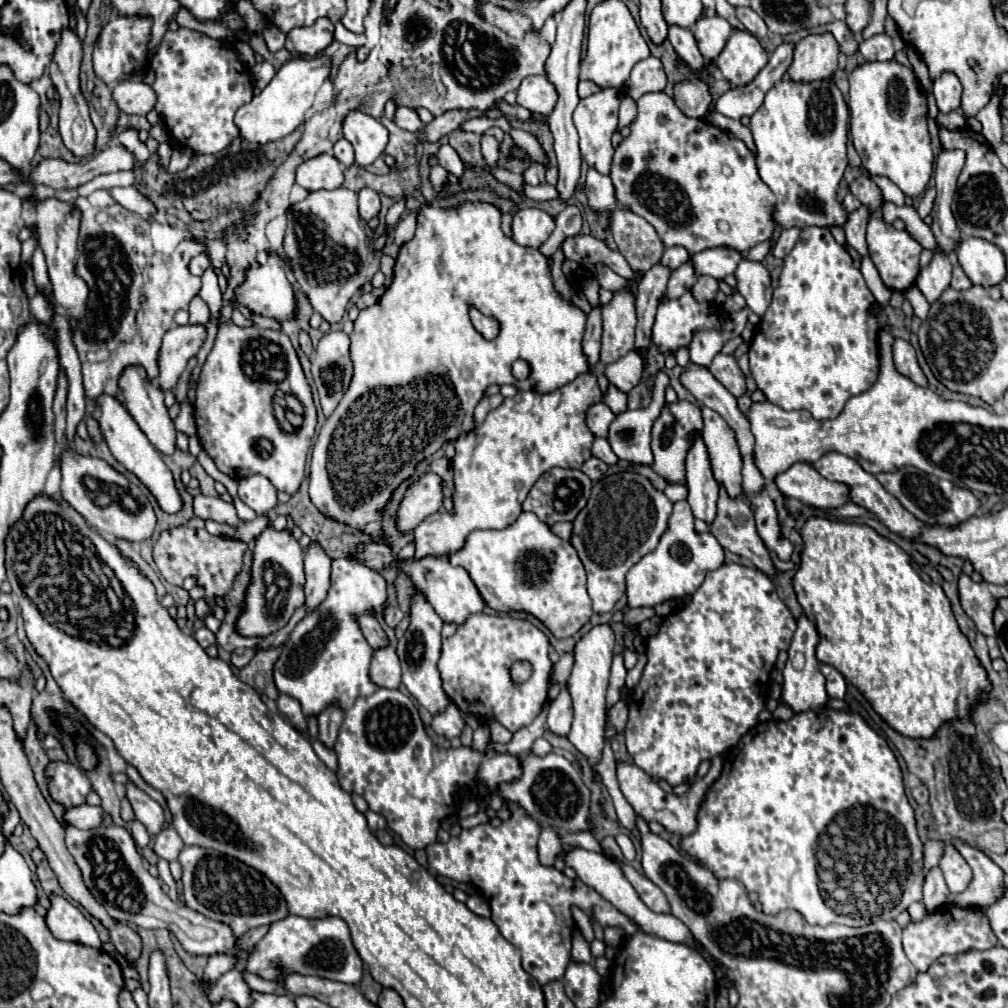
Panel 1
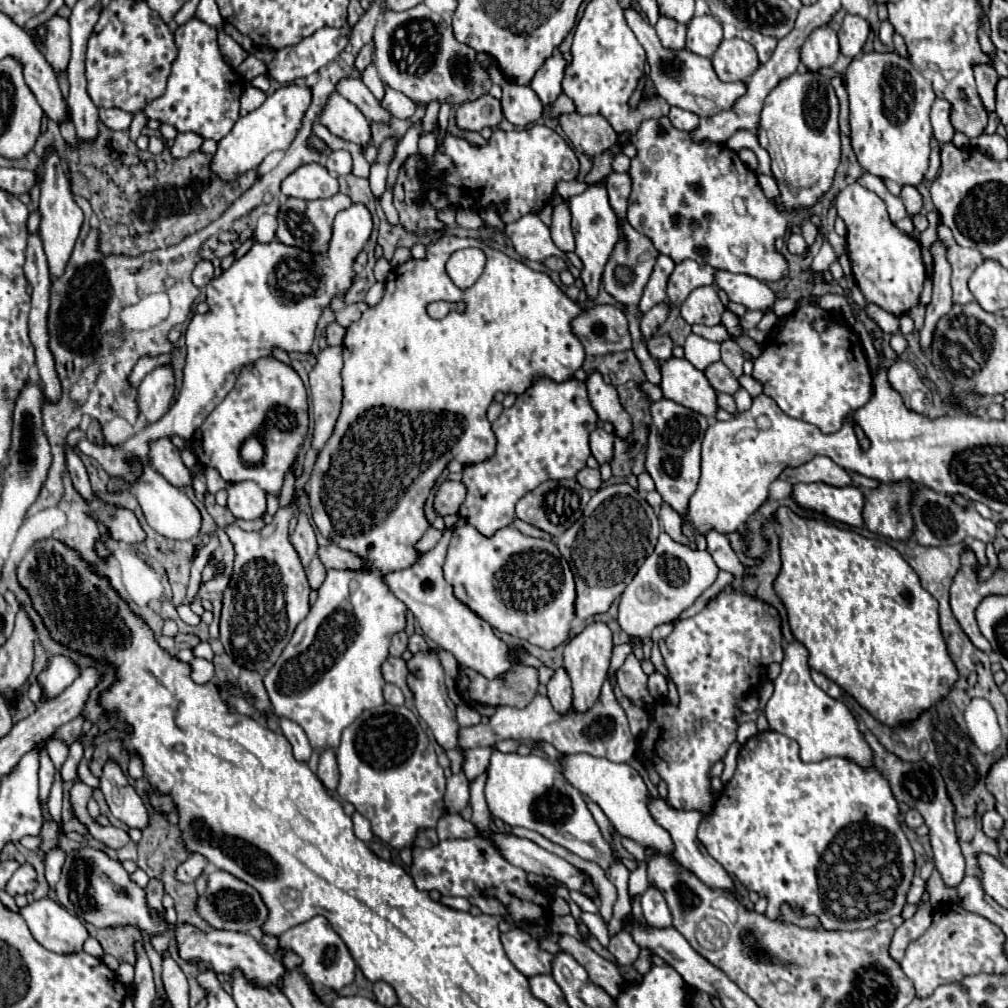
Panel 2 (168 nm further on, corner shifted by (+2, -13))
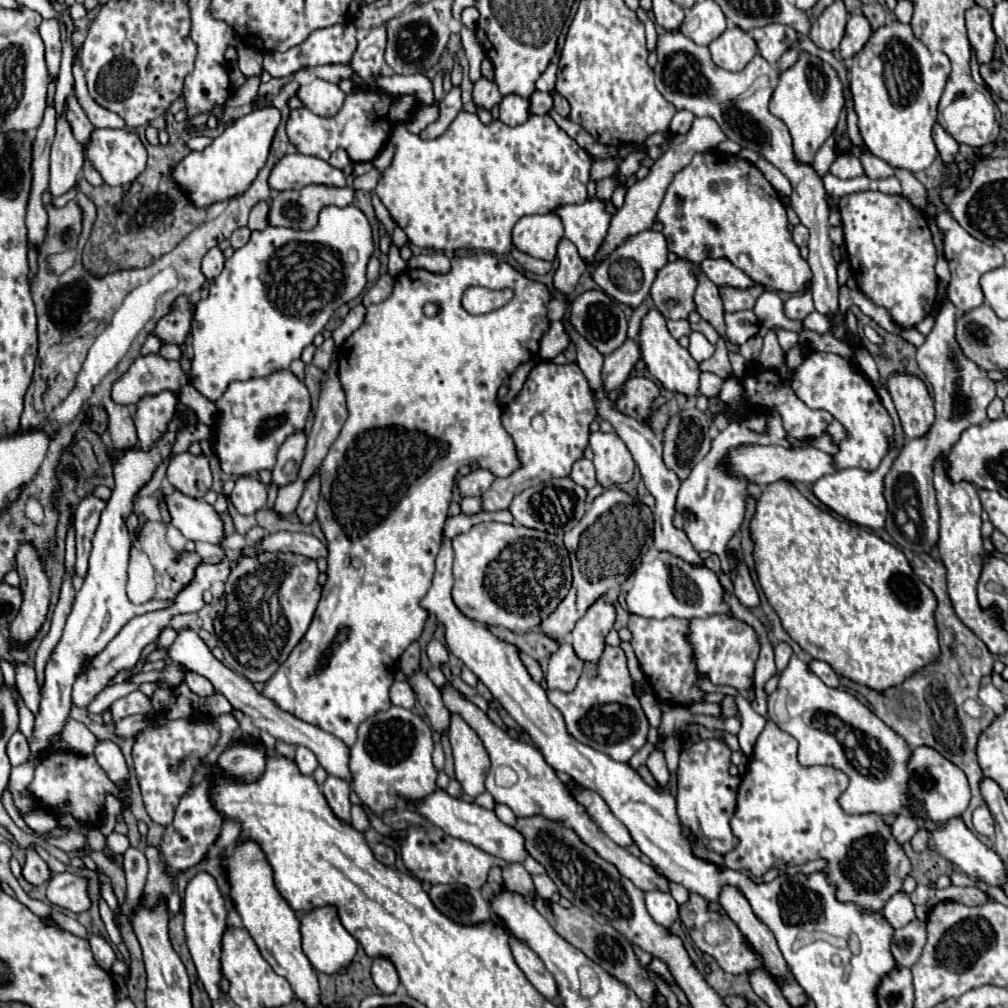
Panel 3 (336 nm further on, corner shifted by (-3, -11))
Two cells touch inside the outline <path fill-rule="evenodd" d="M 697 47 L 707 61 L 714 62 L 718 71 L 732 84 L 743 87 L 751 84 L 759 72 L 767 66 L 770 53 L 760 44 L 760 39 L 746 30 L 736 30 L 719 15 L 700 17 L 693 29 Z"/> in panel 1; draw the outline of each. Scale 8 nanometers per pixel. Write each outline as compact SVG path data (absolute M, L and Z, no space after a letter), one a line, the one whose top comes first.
M719 15L700 17L693 31L701 55L710 62L717 60L733 30L729 22Z
M734 29L724 50L714 61L718 71L722 72L732 87L751 84L767 66L770 53L759 41L758 37L746 30Z

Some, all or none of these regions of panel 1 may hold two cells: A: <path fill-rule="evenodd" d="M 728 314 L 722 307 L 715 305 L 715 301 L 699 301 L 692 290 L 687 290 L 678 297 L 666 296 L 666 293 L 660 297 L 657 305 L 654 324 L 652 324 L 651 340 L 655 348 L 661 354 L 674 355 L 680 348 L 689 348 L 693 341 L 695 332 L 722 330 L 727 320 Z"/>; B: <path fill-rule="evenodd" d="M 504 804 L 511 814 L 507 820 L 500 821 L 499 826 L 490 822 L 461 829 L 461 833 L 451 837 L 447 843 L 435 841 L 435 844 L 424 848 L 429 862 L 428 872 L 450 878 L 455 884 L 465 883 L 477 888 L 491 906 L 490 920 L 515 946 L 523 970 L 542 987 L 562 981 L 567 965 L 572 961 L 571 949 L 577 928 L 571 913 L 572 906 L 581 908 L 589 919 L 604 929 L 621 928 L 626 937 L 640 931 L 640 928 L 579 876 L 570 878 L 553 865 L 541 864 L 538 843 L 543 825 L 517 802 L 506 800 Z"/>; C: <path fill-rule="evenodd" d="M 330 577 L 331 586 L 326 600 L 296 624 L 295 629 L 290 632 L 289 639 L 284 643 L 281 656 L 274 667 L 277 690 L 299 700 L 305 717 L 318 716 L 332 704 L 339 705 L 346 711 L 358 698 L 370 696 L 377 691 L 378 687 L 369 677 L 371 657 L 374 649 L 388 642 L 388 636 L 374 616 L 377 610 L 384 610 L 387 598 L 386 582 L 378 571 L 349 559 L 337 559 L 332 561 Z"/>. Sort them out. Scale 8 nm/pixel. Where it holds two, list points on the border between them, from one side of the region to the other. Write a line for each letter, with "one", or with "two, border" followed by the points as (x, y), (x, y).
A: one
B: one
C: two, border (373, 615), (364, 611), (355, 618), (355, 622), (364, 639), (373, 649)

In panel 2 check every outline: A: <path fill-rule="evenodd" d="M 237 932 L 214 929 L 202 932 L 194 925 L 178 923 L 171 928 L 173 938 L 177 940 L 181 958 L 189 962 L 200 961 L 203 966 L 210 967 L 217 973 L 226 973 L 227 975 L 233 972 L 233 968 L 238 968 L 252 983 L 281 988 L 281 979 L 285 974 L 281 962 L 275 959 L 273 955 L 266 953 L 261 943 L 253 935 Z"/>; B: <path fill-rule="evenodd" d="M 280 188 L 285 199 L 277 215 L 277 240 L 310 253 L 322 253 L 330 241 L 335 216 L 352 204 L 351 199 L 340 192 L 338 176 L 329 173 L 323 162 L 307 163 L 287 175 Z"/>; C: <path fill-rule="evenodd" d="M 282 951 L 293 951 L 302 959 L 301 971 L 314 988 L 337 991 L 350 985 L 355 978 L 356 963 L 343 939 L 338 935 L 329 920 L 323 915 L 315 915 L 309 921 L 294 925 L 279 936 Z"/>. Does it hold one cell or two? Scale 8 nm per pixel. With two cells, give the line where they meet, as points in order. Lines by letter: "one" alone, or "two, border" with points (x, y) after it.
A: one
B: two, border (339, 192), (337, 191), (328, 197), (314, 199), (296, 196), (285, 198)
C: one

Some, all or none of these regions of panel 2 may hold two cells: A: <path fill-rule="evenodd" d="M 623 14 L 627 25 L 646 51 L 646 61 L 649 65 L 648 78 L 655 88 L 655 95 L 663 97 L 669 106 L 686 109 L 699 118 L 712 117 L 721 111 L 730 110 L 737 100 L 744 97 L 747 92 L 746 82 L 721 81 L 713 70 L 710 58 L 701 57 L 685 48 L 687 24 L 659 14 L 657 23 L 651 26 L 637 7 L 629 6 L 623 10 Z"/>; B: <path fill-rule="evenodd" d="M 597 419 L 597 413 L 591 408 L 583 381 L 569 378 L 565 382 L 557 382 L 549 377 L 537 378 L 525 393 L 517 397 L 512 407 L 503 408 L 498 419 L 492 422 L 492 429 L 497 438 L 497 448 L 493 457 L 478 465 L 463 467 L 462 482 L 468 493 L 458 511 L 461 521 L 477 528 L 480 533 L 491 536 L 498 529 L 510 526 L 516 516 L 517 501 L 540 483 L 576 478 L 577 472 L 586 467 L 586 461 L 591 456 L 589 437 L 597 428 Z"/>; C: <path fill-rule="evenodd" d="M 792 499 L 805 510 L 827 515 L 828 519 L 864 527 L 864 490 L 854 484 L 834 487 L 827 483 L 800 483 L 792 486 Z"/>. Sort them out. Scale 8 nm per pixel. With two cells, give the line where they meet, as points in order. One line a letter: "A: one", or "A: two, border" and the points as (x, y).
A: two, border (654, 26), (653, 28), (658, 39), (665, 46), (669, 48), (684, 48)
B: one
C: one

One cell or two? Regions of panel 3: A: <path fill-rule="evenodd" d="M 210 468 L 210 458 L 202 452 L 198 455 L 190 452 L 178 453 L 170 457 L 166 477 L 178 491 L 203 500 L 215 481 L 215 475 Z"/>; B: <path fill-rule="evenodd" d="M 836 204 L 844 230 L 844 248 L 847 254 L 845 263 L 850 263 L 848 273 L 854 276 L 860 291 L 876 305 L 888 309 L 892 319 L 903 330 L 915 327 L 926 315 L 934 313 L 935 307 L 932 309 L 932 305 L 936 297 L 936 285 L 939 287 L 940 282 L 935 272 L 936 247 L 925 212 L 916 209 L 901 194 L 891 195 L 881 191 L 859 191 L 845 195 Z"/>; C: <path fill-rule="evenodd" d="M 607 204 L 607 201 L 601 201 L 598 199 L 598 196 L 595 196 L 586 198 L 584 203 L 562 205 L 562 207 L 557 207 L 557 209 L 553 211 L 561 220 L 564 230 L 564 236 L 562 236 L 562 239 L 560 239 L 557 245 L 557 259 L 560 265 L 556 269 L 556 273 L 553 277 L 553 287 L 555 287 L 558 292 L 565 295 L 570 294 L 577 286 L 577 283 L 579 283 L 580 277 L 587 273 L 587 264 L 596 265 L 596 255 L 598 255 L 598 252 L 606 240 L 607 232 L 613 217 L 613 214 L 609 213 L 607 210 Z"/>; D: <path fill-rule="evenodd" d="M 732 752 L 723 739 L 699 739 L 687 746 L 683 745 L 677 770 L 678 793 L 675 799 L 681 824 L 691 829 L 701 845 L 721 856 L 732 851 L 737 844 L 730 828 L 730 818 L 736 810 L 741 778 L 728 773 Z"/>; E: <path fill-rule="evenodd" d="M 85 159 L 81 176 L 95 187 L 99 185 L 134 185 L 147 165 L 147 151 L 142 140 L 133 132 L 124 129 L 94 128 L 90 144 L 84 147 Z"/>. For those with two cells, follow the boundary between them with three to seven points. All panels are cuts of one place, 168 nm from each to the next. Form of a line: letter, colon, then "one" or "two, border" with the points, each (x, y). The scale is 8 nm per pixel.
A: one
B: one
C: two, border (563, 237), (567, 238), (575, 246), (578, 254), (586, 264)
D: one
E: two, border (86, 153), (86, 157), (98, 171), (104, 184)

